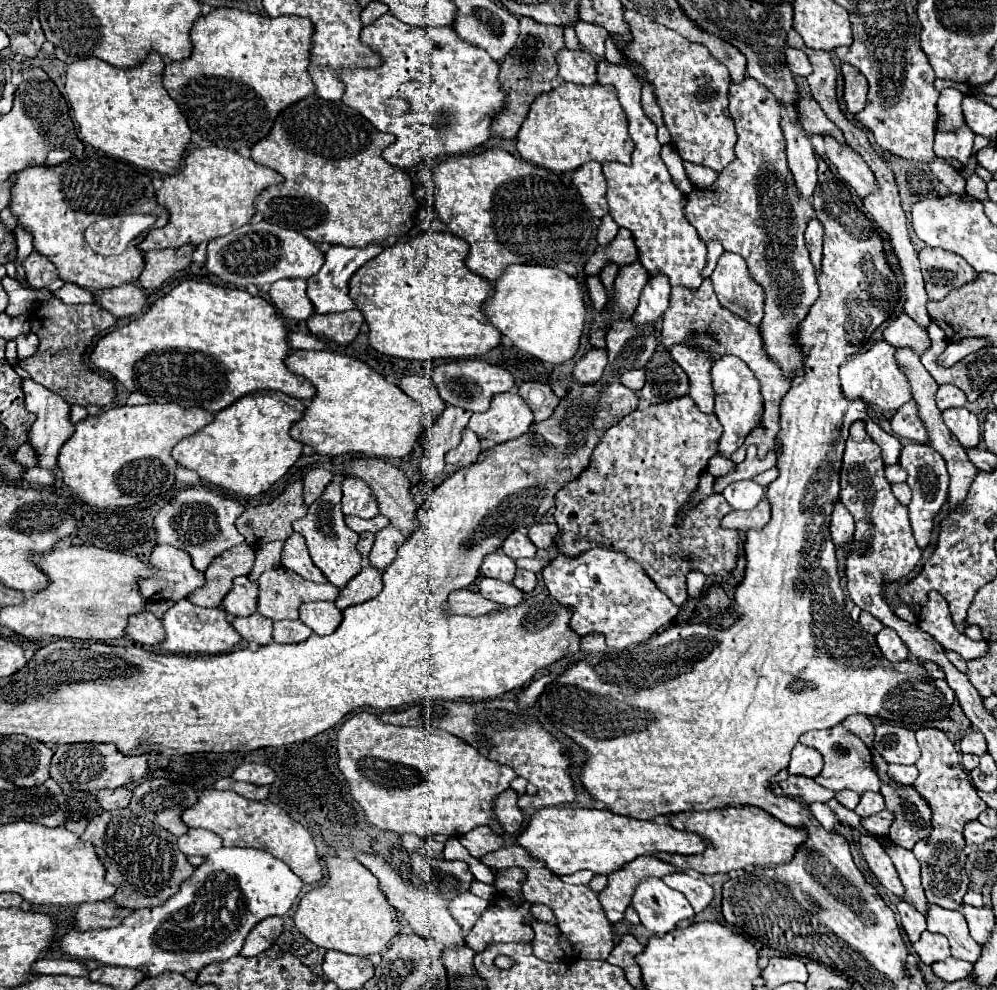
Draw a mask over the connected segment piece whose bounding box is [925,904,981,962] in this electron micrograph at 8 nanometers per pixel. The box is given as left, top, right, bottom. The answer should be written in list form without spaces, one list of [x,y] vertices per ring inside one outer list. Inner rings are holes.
[[[929,904],[925,920],[929,932],[939,932],[949,938],[953,958],[977,962],[977,958],[981,956],[981,946],[969,936],[967,922],[959,910],[945,910],[941,906]]]

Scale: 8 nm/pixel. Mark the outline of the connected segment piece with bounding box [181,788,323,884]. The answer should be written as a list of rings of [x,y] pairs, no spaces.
[[[209,788],[201,792],[197,804],[187,808],[181,818],[189,828],[205,828],[219,834],[223,846],[249,846],[277,856],[307,884],[323,878],[313,836],[273,802],[253,802],[231,790]]]

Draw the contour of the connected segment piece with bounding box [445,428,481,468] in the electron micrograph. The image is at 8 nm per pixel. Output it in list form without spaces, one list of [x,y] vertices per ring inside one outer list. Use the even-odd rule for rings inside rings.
[[[465,428],[463,434],[461,434],[459,446],[453,448],[453,450],[449,450],[449,454],[445,454],[445,462],[447,464],[453,464],[457,468],[469,466],[469,464],[475,462],[475,458],[477,458],[479,452],[481,452],[481,448],[479,448],[477,434],[473,434],[473,430]]]

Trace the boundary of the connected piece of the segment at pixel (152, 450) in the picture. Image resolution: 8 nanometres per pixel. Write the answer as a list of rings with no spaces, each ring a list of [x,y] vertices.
[[[143,404],[143,406],[115,406],[99,416],[87,416],[75,424],[73,436],[61,446],[57,468],[63,472],[63,482],[77,500],[95,508],[131,506],[151,500],[167,492],[175,482],[177,462],[171,458],[171,448],[185,436],[195,434],[213,420],[213,414],[199,408],[181,408],[177,404]]]

